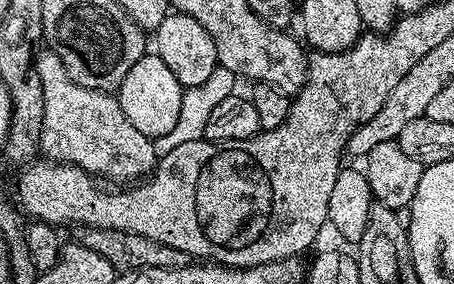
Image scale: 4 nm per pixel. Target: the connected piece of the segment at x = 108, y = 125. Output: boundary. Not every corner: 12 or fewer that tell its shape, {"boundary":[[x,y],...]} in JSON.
{"boundary":[[49,49],[39,145],[103,181],[155,169],[153,140],[114,94],[77,85]]}

